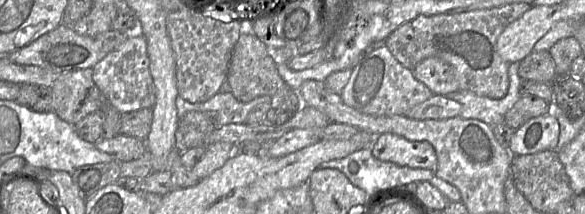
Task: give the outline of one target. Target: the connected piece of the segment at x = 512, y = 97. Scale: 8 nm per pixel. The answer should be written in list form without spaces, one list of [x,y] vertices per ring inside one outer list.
[[[518,63],[509,64],[509,88],[501,99],[491,99],[479,96],[468,90],[457,90],[445,95],[447,98],[460,103],[460,117],[477,119],[491,127],[503,124],[506,113],[520,98],[521,77],[518,73]]]

